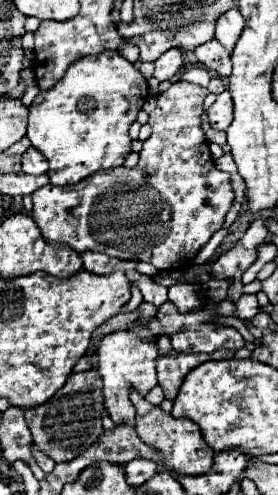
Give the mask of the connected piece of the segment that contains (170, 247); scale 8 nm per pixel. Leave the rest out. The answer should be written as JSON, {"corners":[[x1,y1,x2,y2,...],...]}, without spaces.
{"corners":[[177,80,169,90,157,96,157,108,149,114,153,134,143,142,141,158,135,168,115,168,99,172,73,186,41,186,33,198,33,220,41,228,41,234,49,244,67,244,77,252,103,252,121,260,151,262,159,270,189,268,197,252,209,242,209,238,223,226,225,214,233,204,233,190,229,174,215,168,209,144,201,130,203,100,207,88,193,86]]}

